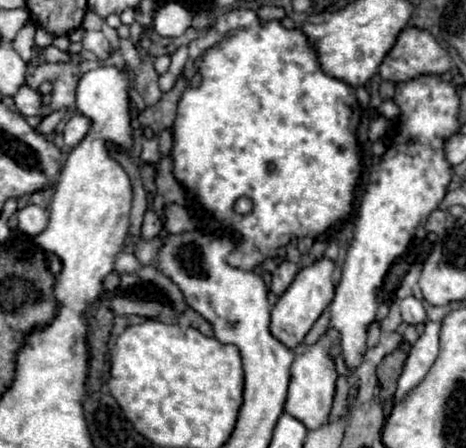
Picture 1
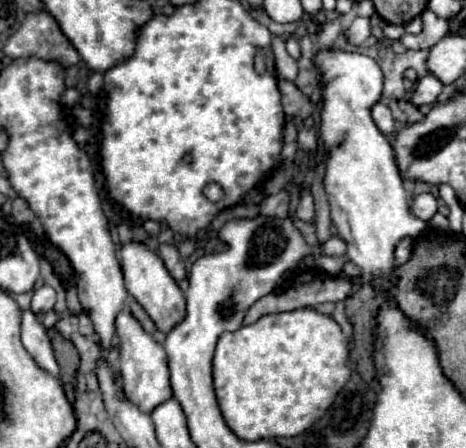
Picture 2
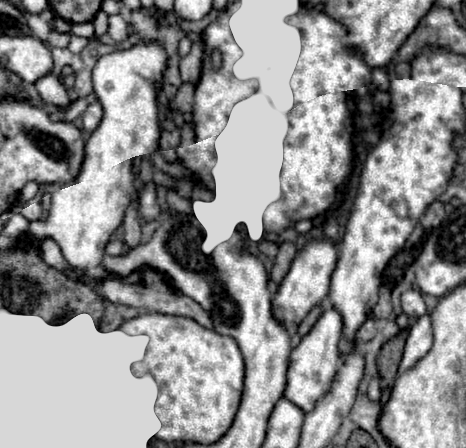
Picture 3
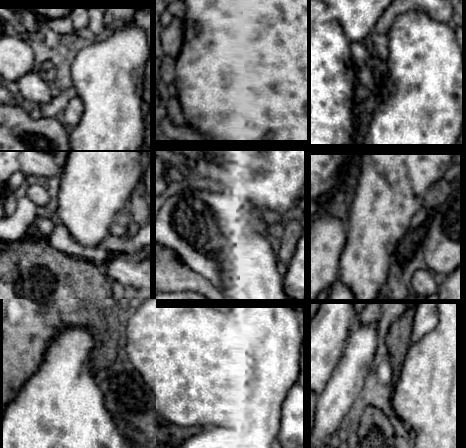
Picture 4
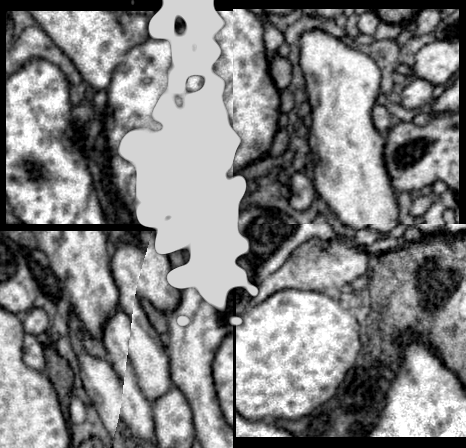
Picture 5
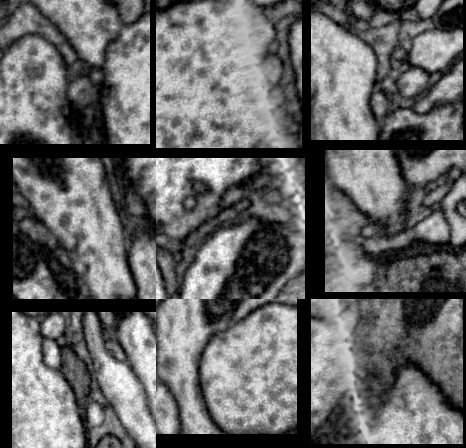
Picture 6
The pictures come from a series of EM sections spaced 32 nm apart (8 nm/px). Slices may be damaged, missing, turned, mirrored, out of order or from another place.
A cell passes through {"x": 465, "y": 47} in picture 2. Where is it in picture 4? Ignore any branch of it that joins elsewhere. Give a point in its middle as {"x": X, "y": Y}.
{"x": 9, "y": 56}

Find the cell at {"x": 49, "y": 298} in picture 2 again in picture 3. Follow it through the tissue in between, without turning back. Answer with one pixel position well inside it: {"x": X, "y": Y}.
{"x": 412, "y": 302}

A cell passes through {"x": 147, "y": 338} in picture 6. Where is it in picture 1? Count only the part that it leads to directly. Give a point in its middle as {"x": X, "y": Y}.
{"x": 311, "y": 389}

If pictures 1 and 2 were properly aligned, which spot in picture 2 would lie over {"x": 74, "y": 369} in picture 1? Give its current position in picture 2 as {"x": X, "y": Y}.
{"x": 383, "y": 356}

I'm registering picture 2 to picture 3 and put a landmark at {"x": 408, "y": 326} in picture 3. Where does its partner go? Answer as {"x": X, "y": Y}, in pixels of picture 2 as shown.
{"x": 47, "y": 324}

